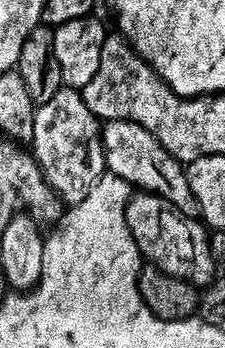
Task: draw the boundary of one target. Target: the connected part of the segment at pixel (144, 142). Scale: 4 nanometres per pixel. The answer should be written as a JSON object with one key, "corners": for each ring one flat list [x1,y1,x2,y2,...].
{"corners":[[107,119,101,124,102,152,106,158,106,171,111,175,128,181,131,188,142,193,159,195,167,199,176,209,185,215,198,215,198,206,192,197,192,189,188,185,188,177,183,164,179,163,148,129,123,119]]}

